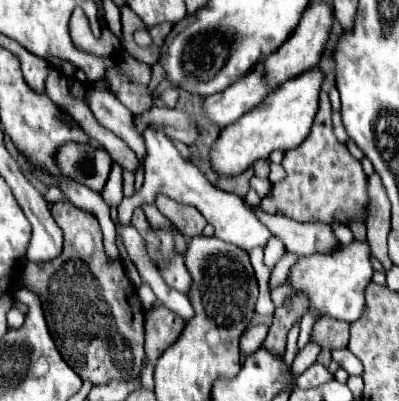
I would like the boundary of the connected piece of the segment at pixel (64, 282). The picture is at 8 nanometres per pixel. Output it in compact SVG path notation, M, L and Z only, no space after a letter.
M70 202L52 204L52 216L64 230L64 250L50 262L28 262L22 276L28 286L42 302L42 310L50 328L50 334L60 350L62 358L84 378L96 384L106 384L112 378L134 378L140 372L144 360L144 308L138 300L134 284L126 278L124 264L120 258L112 260L102 244L100 224L94 214L76 208Z

